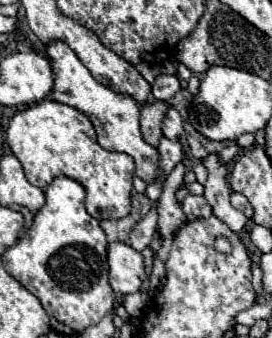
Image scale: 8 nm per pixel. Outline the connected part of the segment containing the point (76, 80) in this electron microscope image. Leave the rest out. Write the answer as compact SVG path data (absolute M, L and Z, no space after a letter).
M49 43L43 47L45 53L53 59L53 71L55 71L55 85L53 85L53 99L65 105L71 105L85 115L89 115L95 131L97 131L97 141L103 149L107 151L119 151L127 153L135 159L135 175L143 179L145 183L157 181L159 173L159 151L157 147L149 145L139 129L139 105L129 99L129 95L117 95L115 91L109 91L109 87L101 87L97 83L87 67L73 55L65 43Z

